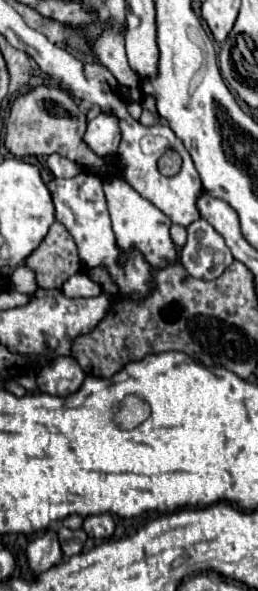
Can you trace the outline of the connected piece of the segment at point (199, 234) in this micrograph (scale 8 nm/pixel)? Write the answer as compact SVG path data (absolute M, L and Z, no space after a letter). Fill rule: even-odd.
M197 219L187 227L187 243L179 261L191 277L209 281L217 279L233 263L233 255L223 237L205 219Z

